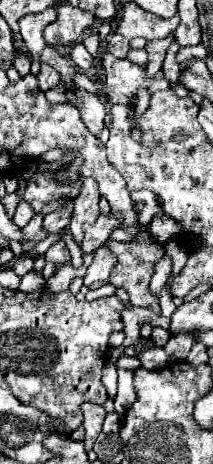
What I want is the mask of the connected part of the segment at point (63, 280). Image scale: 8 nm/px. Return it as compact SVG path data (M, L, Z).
M93 253L84 254L90 255L84 256L83 265L80 268L73 268L71 266L62 266L57 272L55 272L49 279L46 281L46 288L53 293L60 293L69 288L71 281L75 277L84 277L87 271L87 268L92 262Z

